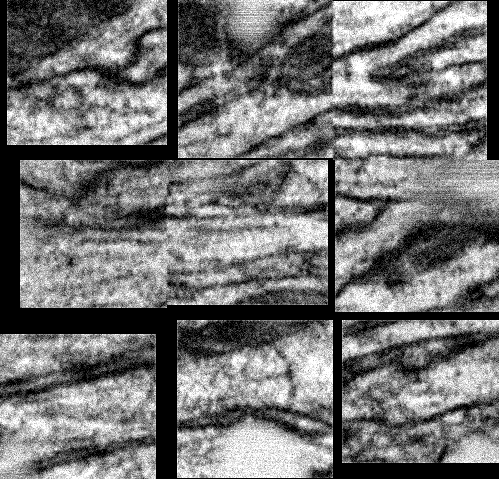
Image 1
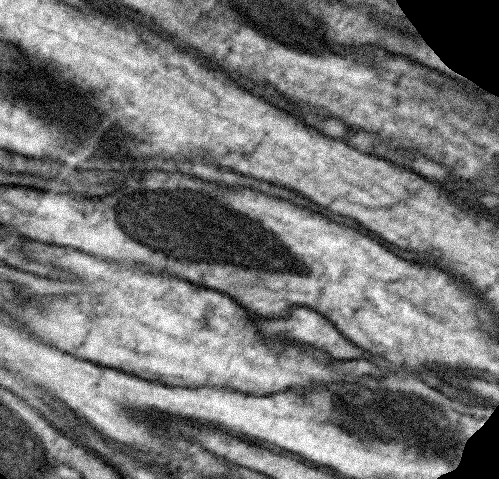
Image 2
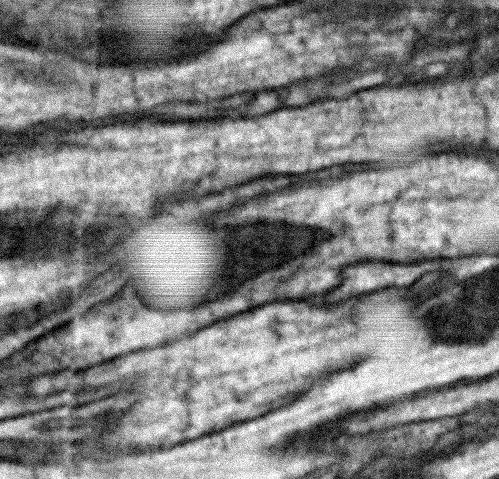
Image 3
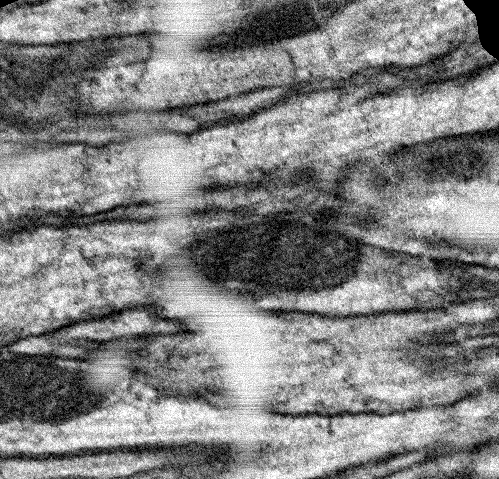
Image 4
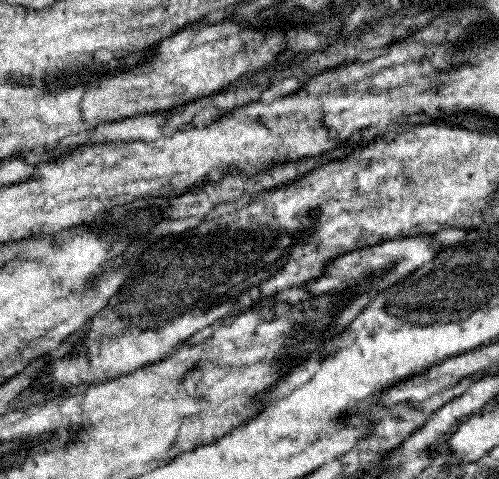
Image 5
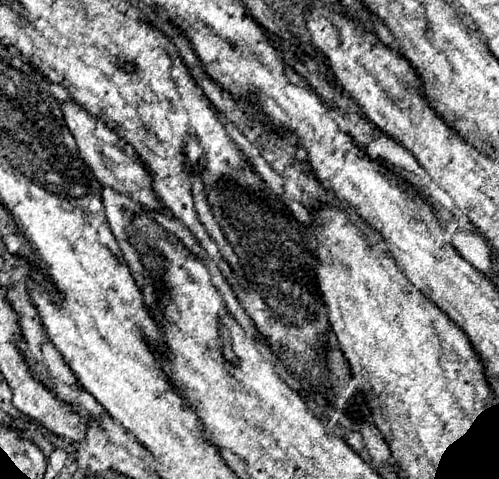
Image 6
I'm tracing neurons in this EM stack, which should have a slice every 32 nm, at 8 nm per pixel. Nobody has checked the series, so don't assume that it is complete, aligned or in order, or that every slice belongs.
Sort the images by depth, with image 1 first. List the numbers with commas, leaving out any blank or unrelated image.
1, 2, 3, 4, 5, 6

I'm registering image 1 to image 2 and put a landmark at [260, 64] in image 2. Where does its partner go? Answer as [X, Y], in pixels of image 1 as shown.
[149, 187]

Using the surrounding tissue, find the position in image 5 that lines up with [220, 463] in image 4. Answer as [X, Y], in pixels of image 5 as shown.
[333, 432]

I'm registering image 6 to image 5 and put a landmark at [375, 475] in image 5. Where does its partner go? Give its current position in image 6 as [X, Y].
[12, 341]

